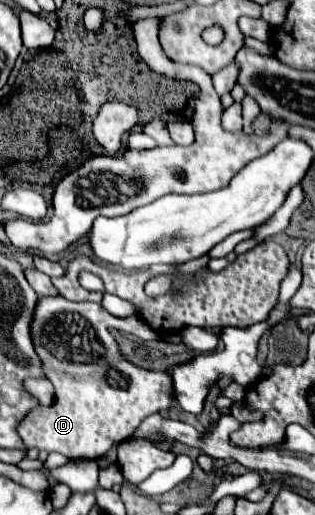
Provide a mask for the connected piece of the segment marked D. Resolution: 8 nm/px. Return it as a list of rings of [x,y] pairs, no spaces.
[[[38,296],[30,334],[36,354],[42,360],[42,372],[56,388],[56,402],[50,408],[34,408],[30,410],[20,424],[16,426],[18,436],[22,438],[26,450],[38,448],[40,452],[60,452],[70,460],[76,458],[102,458],[114,444],[122,442],[118,446],[118,466],[126,482],[138,484],[146,476],[156,469],[171,466],[177,454],[170,450],[160,450],[148,440],[130,438],[134,430],[140,426],[140,422],[160,410],[170,410],[174,406],[174,390],[172,390],[172,378],[164,370],[144,370],[128,360],[122,358],[116,340],[108,332],[106,326],[94,326],[92,324],[92,310],[86,306],[88,302],[70,302],[62,296]]]

